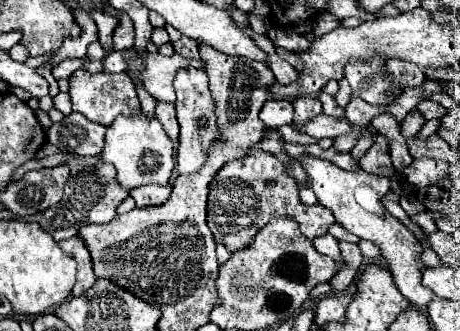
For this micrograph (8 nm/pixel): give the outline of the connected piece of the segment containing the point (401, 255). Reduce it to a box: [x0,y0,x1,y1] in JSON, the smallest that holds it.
[299,155,435,309]

